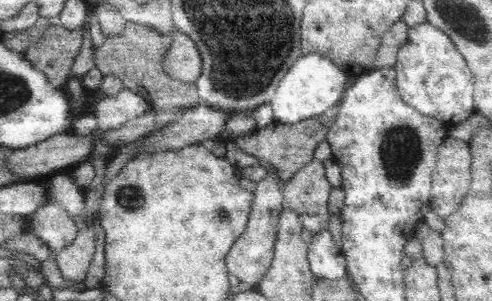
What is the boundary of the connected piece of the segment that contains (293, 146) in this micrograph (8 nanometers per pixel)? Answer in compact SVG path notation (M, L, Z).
M340 102L335 103L334 107L325 111L322 115L310 118L295 124L280 124L276 121L262 127L256 128L249 135L238 138L231 138L244 153L257 157L270 167L275 169L277 176L282 182L292 180L292 176L298 173L298 170L313 160L314 149L318 147L320 141L326 140L326 135L336 115L340 109Z

